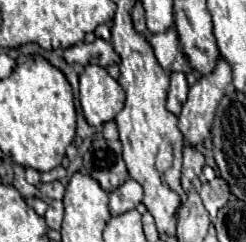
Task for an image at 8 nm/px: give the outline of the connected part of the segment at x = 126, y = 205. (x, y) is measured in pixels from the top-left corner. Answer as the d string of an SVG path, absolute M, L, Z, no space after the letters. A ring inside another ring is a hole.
M126 179L120 187L110 191L110 213L122 215L142 201L142 187L134 179Z

